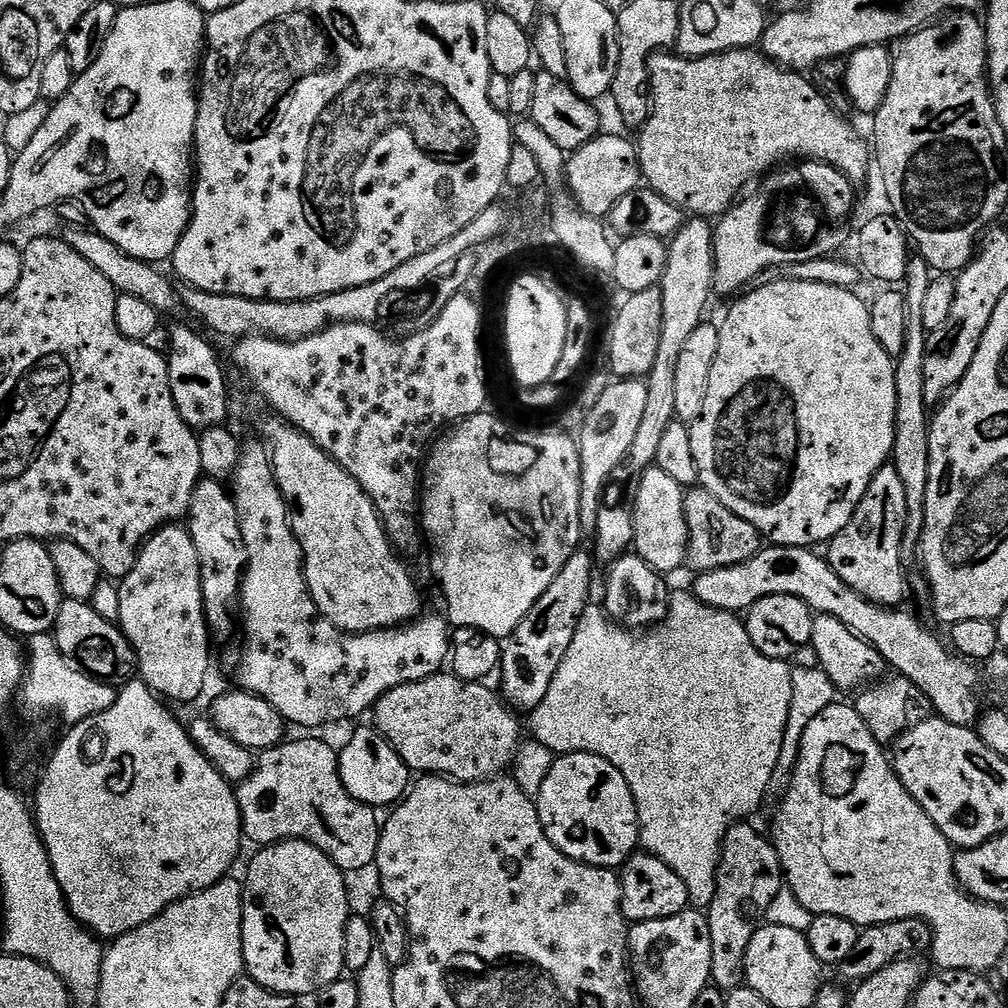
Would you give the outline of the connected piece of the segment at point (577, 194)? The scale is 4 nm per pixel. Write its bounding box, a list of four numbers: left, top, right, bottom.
[566,134,641,218]

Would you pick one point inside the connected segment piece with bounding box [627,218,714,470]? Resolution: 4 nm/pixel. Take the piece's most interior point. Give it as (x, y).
(687, 285)

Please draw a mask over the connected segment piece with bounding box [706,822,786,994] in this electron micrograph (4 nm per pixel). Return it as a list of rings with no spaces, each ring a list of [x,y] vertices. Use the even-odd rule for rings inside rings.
[[[748,822],[733,824],[724,836],[716,870],[716,893],[712,905],[706,910],[711,983],[721,992],[727,994],[746,984],[746,950],[754,931],[754,924],[748,921],[748,907],[753,904],[760,910],[766,910],[785,884],[784,868],[771,839],[751,828]]]

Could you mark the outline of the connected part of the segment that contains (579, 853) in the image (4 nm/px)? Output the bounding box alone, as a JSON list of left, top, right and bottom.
[534,752,640,870]

